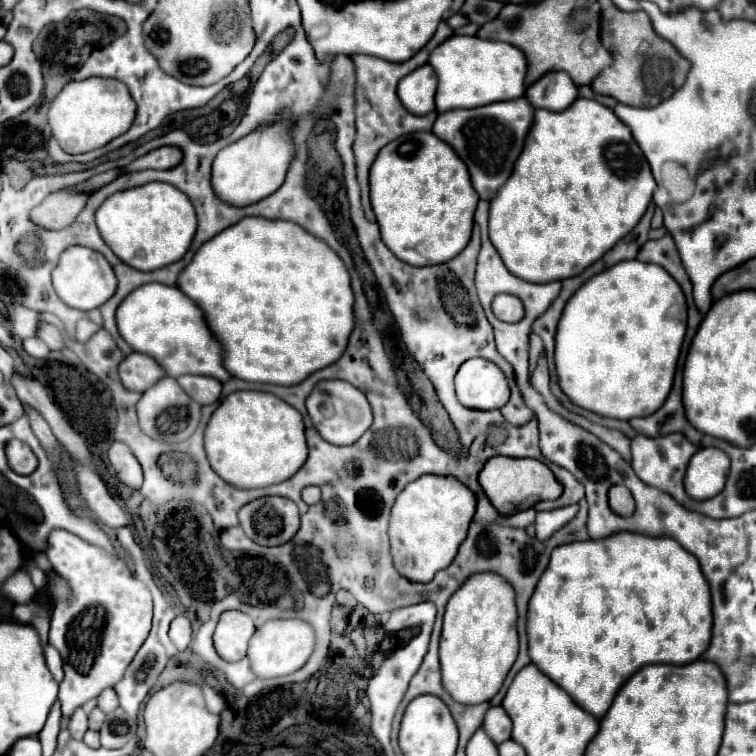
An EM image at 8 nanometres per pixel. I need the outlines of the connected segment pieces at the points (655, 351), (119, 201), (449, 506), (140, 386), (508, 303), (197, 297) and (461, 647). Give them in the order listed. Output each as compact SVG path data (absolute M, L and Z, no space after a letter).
M622 261L586 281L564 307L556 333L556 371L562 391L580 407L614 419L646 417L662 407L674 383L674 373L688 325L688 305L680 285L660 265Z
M146 183L128 191L118 191L96 211L96 225L108 247L138 271L156 271L176 263L188 251L198 219L190 199L170 183Z
M422 475L408 483L398 495L390 517L390 547L394 567L410 581L428 583L440 569L446 569L466 539L468 525L476 511L476 495L456 477Z
M132 353L120 363L120 379L126 385L126 389L132 391L144 391L150 389L154 383L158 383L166 373L162 373L160 363L144 353Z
M498 295L492 303L492 309L494 309L494 315L502 321L508 321L508 323L516 323L524 317L524 307L522 307L522 301L516 299L516 297L508 297L508 295Z
M244 217L242 221L232 225L230 229L224 229L222 233L218 233L216 237L212 237L210 241L206 241L198 249L192 263L180 273L178 287L190 299L200 303L200 307L206 311L206 319L210 323L210 329L224 343L224 351L226 351L224 365L226 365L226 369L234 377L244 379L244 381L260 381L260 383L276 383L276 385L294 385L298 381L304 381L310 373L316 373L318 369L324 369L326 365L332 365L334 361L338 361L338 357L342 357L342 353L346 351L350 333L354 331L354 293L352 293L352 287L350 287L350 275L348 275L344 261L322 239L314 237L312 233L306 233L306 229L302 229L298 223L292 223L292 221Z
M476 573L450 597L440 637L442 681L448 693L466 705L490 701L502 687L518 655L518 611L512 585L494 573Z

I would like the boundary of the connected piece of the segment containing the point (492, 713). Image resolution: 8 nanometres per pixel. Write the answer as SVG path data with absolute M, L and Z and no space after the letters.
M490 707L484 717L484 729L490 735L490 739L500 745L502 741L510 739L512 735L512 721L504 707Z

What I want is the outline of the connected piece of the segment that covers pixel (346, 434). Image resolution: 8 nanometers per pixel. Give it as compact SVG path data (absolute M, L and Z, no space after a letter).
M320 381L314 387L314 391L310 393L310 397L306 399L306 409L312 417L314 427L322 435L322 439L326 439L328 443L334 443L334 445L356 443L362 437L362 433L366 433L370 429L370 425L374 421L366 395L346 381Z

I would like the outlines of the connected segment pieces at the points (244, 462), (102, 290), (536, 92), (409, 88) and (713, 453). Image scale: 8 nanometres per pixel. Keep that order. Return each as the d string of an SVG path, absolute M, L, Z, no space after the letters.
M260 391L230 393L212 413L204 433L204 445L212 469L240 489L282 483L290 479L308 457L302 415L280 397Z
M70 247L66 253L60 255L58 267L52 273L52 283L58 293L58 297L74 309L90 311L100 305L104 305L114 293L116 293L116 275L112 265L106 261L106 257L100 251L88 249L88 247Z
M554 71L554 73L546 73L540 81L536 81L526 91L526 97L532 101L536 109L562 111L578 99L578 85L570 81L568 73Z
M424 65L400 81L398 97L410 113L426 115L436 107L434 105L436 85L438 77L434 77L434 69L430 69L430 65Z
M702 447L694 453L686 469L686 491L694 499L710 499L726 483L730 457L718 447Z

